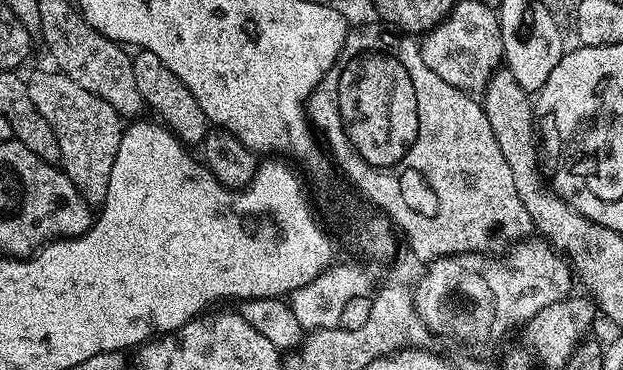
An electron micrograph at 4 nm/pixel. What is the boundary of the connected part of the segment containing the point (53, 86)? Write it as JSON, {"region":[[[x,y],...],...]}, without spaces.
{"region":[[[51,70],[36,71],[32,76],[27,76],[30,101],[34,101],[34,109],[38,109],[38,113],[42,113],[42,117],[46,117],[50,129],[54,129],[54,137],[58,137],[59,166],[64,174],[70,177],[70,181],[78,189],[78,193],[89,205],[103,205],[114,169],[114,159],[118,157],[118,145],[124,136],[122,117],[109,103],[102,101],[102,97],[88,92],[87,89],[82,89],[82,85],[70,81],[70,77],[63,75],[60,70]]]}

